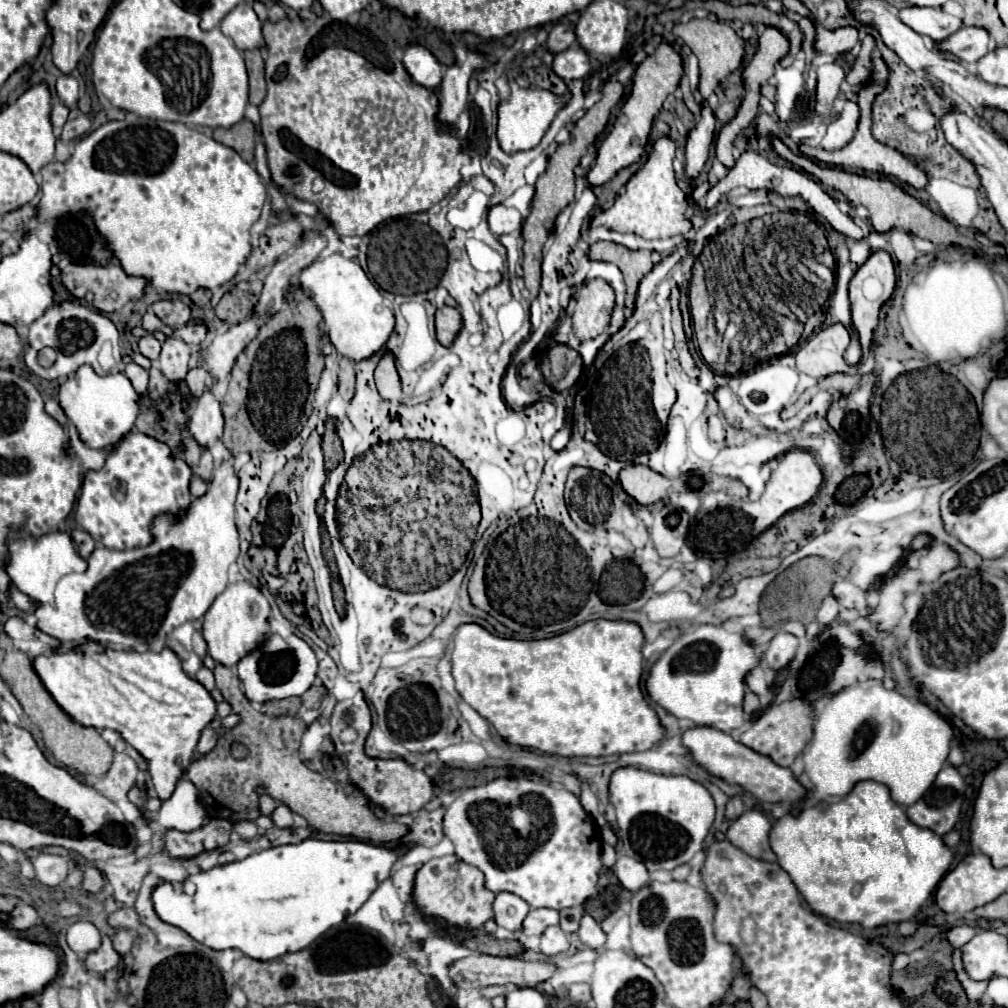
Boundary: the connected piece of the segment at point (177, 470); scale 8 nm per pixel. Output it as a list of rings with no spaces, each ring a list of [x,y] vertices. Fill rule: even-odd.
[[[128,433],[120,439],[118,445],[112,447],[102,469],[86,471],[78,505],[74,511],[76,523],[82,525],[96,541],[100,541],[108,549],[146,547],[152,543],[152,523],[156,517],[166,513],[180,517],[188,511],[192,503],[190,479],[192,479],[192,469],[188,467],[184,457],[176,455],[174,449],[170,449],[166,443],[160,443],[158,439],[144,433],[132,433],[132,435]]]

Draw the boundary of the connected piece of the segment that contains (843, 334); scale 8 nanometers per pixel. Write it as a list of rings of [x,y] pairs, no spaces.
[[[842,323],[830,325],[796,351],[796,365],[810,377],[826,377],[832,373],[854,375],[856,367],[846,365],[842,359],[848,345],[850,331]]]

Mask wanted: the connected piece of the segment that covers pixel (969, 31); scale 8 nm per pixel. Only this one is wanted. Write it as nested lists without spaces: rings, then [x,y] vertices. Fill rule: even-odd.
[[[962,27],[942,41],[934,41],[934,49],[940,53],[952,53],[956,59],[980,59],[990,51],[990,37],[984,29]]]

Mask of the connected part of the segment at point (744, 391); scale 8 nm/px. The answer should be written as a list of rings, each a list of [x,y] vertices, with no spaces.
[[[784,353],[774,359],[762,361],[754,371],[740,377],[738,397],[740,403],[746,407],[750,415],[764,415],[774,413],[784,407],[788,407],[794,401],[794,387],[796,387],[796,365],[794,365],[794,353]]]

